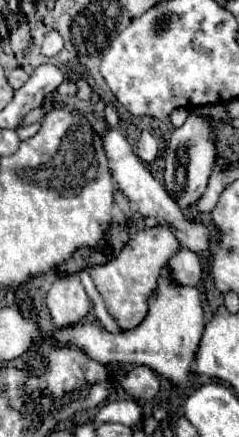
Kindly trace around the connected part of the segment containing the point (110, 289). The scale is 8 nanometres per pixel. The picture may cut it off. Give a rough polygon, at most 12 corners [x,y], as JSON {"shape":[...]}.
{"shape":[[145,228],[89,268],[121,330],[147,314],[147,296],[179,242]]}

